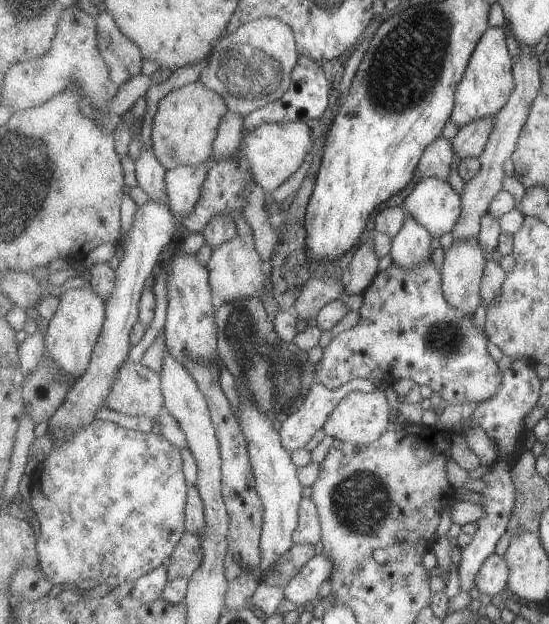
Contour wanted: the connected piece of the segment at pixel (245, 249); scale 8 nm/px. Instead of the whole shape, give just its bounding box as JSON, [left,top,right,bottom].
[208,235,269,307]

